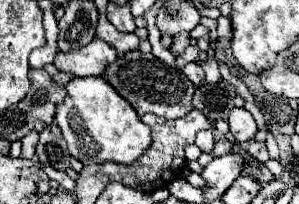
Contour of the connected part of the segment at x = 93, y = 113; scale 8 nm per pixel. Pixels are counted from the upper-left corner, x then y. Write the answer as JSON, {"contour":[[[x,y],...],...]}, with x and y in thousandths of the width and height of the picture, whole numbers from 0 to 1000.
{"contour":[[[244,382],[224,422],[224,480],[191,520],[191,618],[244,775],[278,804],[445,804],[512,696],[505,627],[472,598],[452,529],[391,471],[385,431],[324,382]]]}

